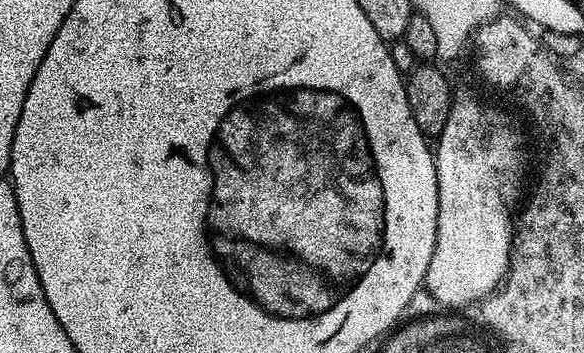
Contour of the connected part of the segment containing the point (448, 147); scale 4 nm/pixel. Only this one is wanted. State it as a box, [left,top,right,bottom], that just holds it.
[424,97,525,308]

